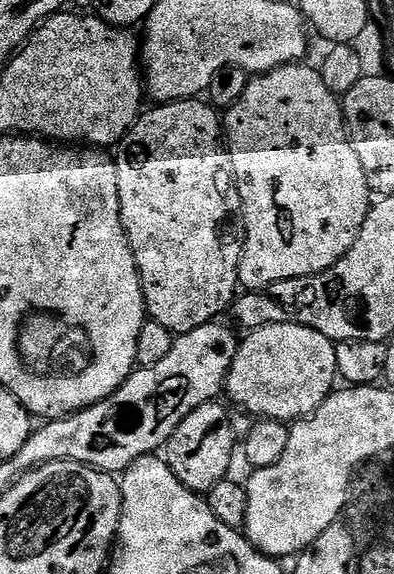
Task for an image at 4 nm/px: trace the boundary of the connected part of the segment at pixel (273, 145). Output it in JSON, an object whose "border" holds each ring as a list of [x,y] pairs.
{"border":[[[305,62],[289,63],[265,73],[258,73],[251,78],[244,89],[244,97],[236,101],[236,105],[228,108],[224,115],[224,142],[230,153],[234,181],[238,184],[242,216],[246,226],[246,239],[242,243],[242,256],[238,266],[238,281],[246,291],[259,291],[276,281],[285,279],[309,279],[327,271],[344,253],[352,249],[364,221],[372,206],[372,192],[368,185],[368,177],[364,177],[364,168],[360,166],[360,157],[356,157],[356,149],[352,149],[350,136],[346,134],[346,120],[342,118],[342,104],[339,96],[333,95],[324,85],[321,70],[305,67]]]}

